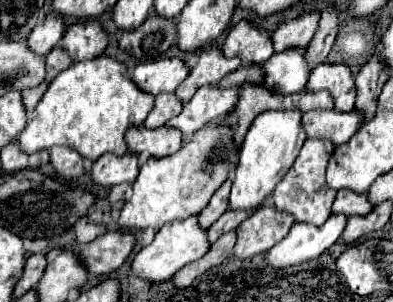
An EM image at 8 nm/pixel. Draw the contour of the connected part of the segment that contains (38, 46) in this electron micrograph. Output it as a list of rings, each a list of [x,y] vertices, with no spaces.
[[[46,16],[44,22],[38,24],[30,32],[26,44],[28,44],[28,48],[34,54],[46,56],[58,44],[58,40],[62,38],[62,34],[64,34],[64,20],[58,18],[58,16]]]

